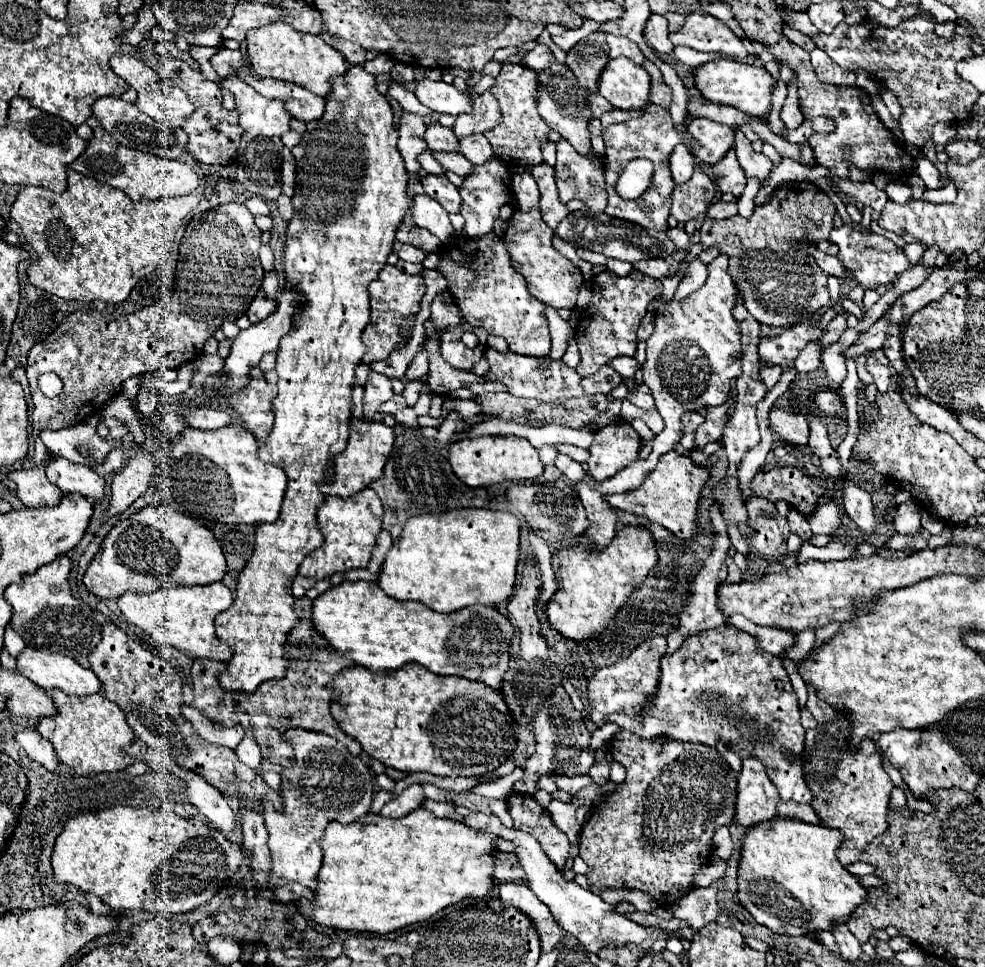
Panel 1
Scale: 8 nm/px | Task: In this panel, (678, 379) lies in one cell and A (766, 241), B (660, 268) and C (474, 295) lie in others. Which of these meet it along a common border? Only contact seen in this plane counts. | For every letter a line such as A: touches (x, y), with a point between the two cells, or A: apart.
A: touches (729, 271)
B: apart
C: apart

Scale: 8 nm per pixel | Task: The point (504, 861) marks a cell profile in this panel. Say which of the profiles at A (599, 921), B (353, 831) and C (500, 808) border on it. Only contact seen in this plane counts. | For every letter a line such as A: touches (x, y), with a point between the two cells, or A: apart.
A: touches (520, 865)
B: touches (492, 864)
C: apart

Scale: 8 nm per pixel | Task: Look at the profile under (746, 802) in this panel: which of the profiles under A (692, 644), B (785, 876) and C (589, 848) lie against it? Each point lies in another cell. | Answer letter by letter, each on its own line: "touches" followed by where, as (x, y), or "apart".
A: touches (766, 773)
B: touches (763, 821)
C: touches (735, 798)

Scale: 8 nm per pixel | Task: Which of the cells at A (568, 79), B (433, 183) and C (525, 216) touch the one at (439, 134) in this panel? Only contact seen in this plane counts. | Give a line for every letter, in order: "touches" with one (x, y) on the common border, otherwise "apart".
A: apart
B: apart
C: apart

